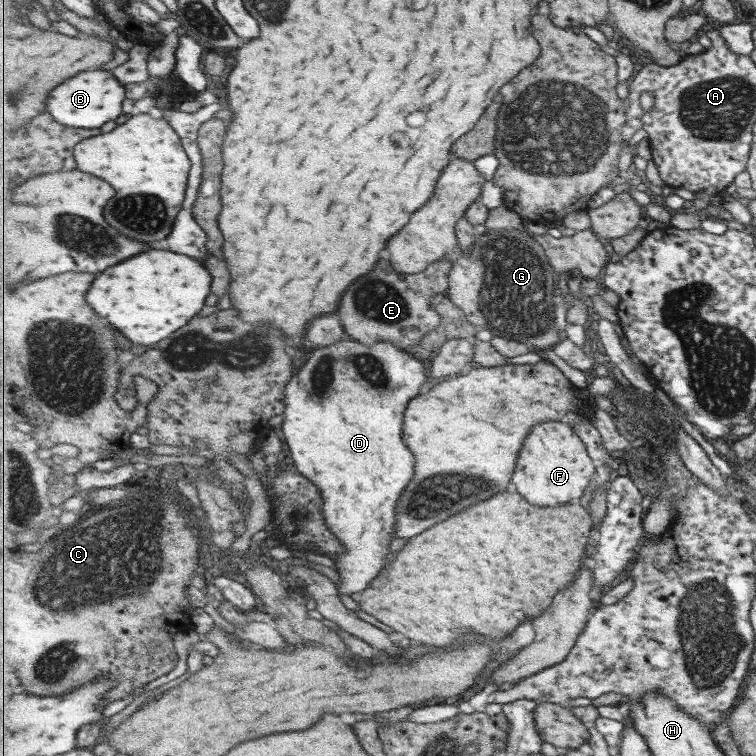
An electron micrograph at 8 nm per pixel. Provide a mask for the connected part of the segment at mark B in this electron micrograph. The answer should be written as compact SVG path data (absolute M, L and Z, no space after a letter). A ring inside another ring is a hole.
M102 68L89 69L73 78L66 79L63 86L57 86L47 102L53 118L65 126L73 128L101 128L103 124L117 120L123 114L125 84L113 76L111 71Z

